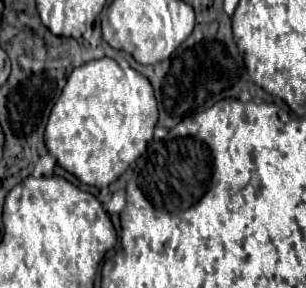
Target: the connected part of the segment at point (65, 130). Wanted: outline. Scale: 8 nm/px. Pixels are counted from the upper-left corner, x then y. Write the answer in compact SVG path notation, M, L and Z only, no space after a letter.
M100 58L72 70L58 102L54 104L44 140L50 154L58 160L58 164L64 170L74 174L80 182L88 186L104 188L114 180L118 180L118 176L122 176L126 168L148 148L156 122L158 122L158 106L150 80L140 72L132 70L130 66L122 68L112 58Z

